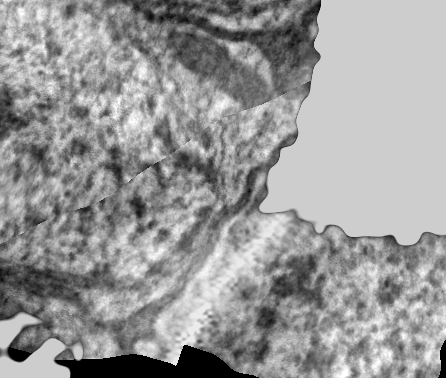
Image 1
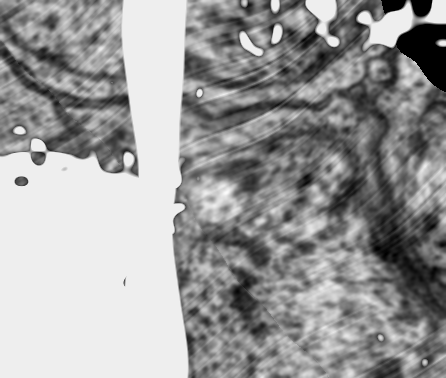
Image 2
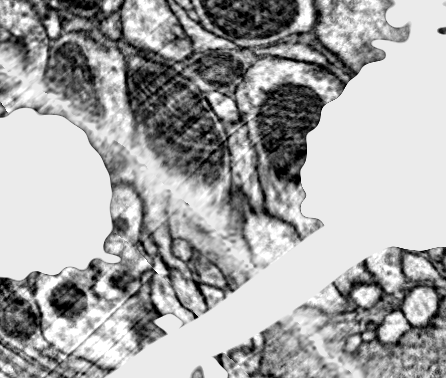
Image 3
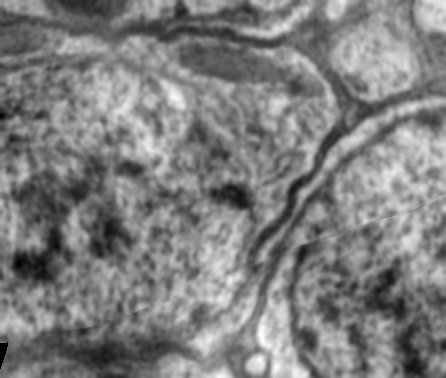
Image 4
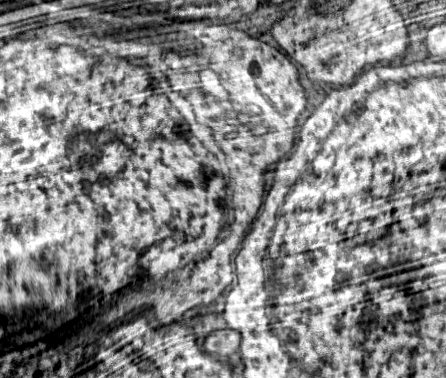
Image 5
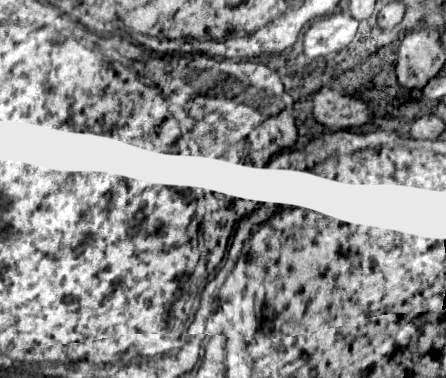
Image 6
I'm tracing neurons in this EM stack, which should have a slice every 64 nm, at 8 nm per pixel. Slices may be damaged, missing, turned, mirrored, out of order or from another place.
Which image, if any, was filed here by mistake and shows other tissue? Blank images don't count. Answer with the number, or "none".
3

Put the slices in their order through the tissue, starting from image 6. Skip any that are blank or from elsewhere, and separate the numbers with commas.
6, 1, 4, 5, 2

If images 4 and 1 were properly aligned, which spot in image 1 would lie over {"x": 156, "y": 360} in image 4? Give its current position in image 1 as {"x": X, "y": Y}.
{"x": 43, "y": 289}

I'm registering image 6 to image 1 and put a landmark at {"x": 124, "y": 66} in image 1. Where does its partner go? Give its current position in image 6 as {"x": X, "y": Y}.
{"x": 127, "y": 101}

